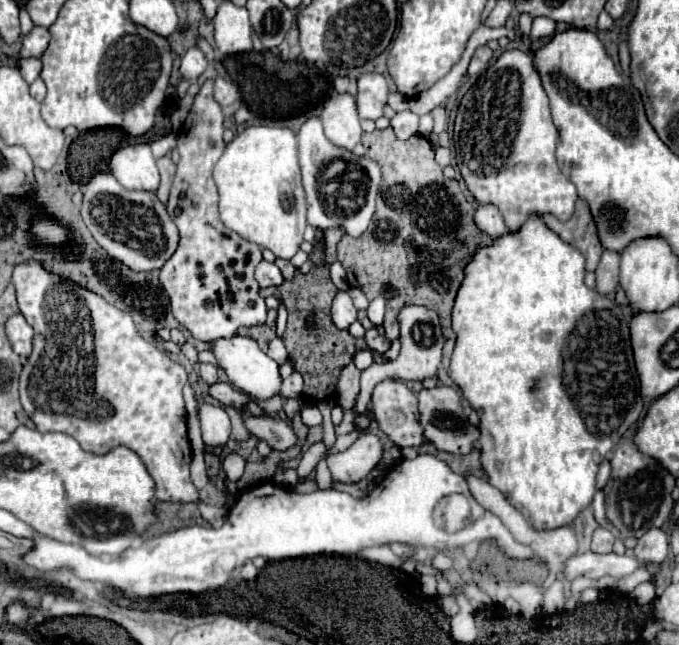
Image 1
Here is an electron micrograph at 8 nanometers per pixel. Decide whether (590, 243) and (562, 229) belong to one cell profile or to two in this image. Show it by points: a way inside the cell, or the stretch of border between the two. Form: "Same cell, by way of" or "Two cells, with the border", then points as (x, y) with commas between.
Same cell, by way of (575, 240)

